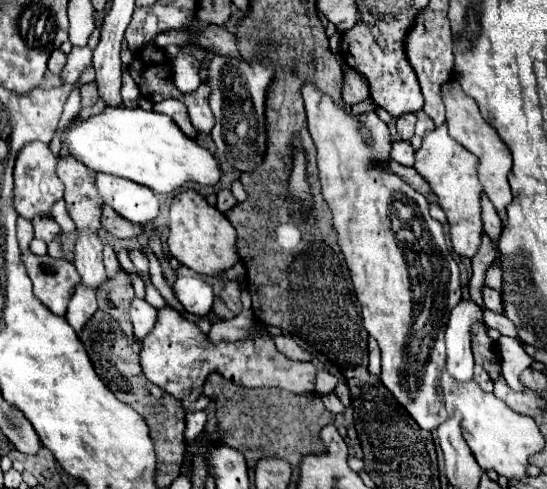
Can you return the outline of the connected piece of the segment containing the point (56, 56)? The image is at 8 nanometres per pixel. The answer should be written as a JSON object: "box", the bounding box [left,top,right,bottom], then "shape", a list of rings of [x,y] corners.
{"box":[48,50,66,74],"shape":[[[54,50],[52,56],[48,58],[48,70],[52,74],[60,74],[62,68],[64,68],[64,64],[66,64],[66,54],[62,50]]]}

